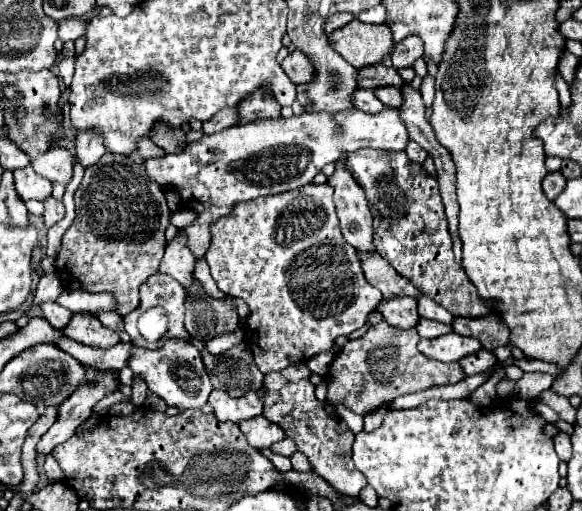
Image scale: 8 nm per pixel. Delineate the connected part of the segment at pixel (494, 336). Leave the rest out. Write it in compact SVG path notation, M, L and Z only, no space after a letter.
M489 313L479 319L465 319L465 317L455 317L451 323L453 331L461 337L473 337L477 339L483 349L497 349L509 343L509 333L499 325L495 313Z

